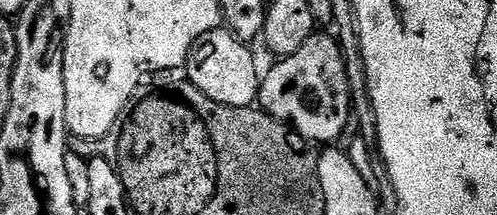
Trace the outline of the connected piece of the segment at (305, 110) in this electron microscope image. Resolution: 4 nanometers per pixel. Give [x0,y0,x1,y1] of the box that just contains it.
[257,32,352,143]

